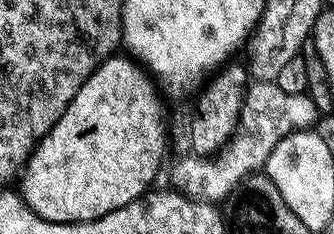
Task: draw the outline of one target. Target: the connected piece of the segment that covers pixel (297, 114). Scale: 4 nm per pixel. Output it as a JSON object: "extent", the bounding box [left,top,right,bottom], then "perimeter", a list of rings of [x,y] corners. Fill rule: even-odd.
{"extent":[169,81,318,204],"perimeter":[[[255,81],[247,87],[239,122],[229,141],[212,157],[188,154],[180,159],[170,170],[169,185],[177,193],[196,201],[213,204],[225,201],[241,180],[265,167],[270,152],[281,139],[297,130],[313,127],[318,117],[314,102],[307,94],[292,94],[282,91],[275,83]]]}

